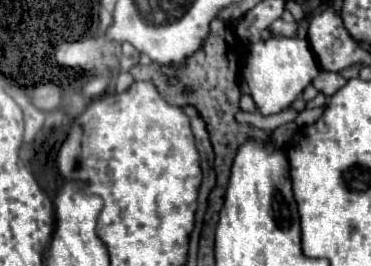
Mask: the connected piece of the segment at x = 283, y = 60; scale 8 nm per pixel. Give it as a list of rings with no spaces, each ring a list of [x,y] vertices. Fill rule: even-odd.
[[[269,37],[251,45],[249,57],[243,67],[243,77],[255,107],[261,115],[281,113],[303,93],[303,89],[319,75],[319,65],[309,49],[309,43],[299,37]]]

